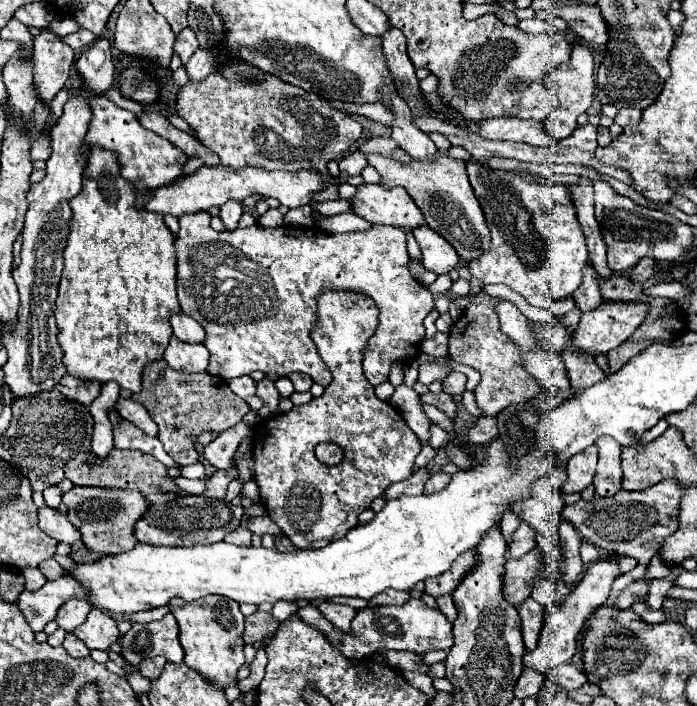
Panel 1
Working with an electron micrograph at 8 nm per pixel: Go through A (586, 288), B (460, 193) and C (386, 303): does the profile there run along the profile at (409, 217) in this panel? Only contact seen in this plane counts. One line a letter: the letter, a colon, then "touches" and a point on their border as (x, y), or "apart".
A: apart
B: touches (408, 195)
C: touches (389, 224)

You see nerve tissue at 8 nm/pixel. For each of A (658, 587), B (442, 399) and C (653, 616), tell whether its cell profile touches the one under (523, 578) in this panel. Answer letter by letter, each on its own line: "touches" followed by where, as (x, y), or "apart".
A: apart
B: apart
C: apart

